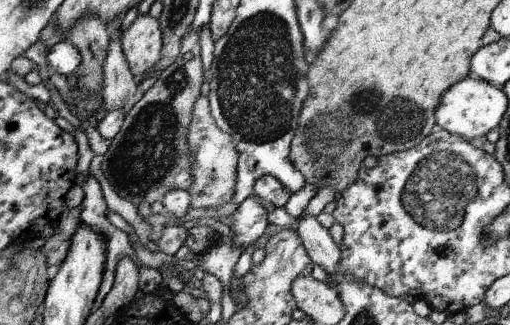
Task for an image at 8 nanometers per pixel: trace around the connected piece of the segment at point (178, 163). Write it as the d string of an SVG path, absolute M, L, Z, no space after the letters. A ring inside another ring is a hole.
M189 29L182 37L179 55L174 62L162 71L156 83L136 101L132 110L125 116L120 130L111 140L108 151L103 154L100 164L104 176L108 179L114 192L134 205L142 202L163 202L166 193L174 189L188 191L194 182L191 170L190 149L188 148L188 133L193 119L193 106L200 97L200 87L203 83L204 66L200 59L200 44L198 43L200 31Z

